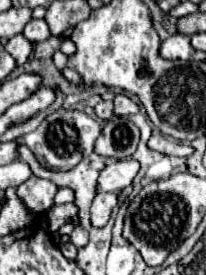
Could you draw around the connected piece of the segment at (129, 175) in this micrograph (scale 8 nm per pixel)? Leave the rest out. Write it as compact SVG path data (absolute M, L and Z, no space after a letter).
M123 159L107 165L101 175L99 175L99 191L111 191L111 193L121 193L125 187L131 185L133 177L139 171L139 161L135 159Z

